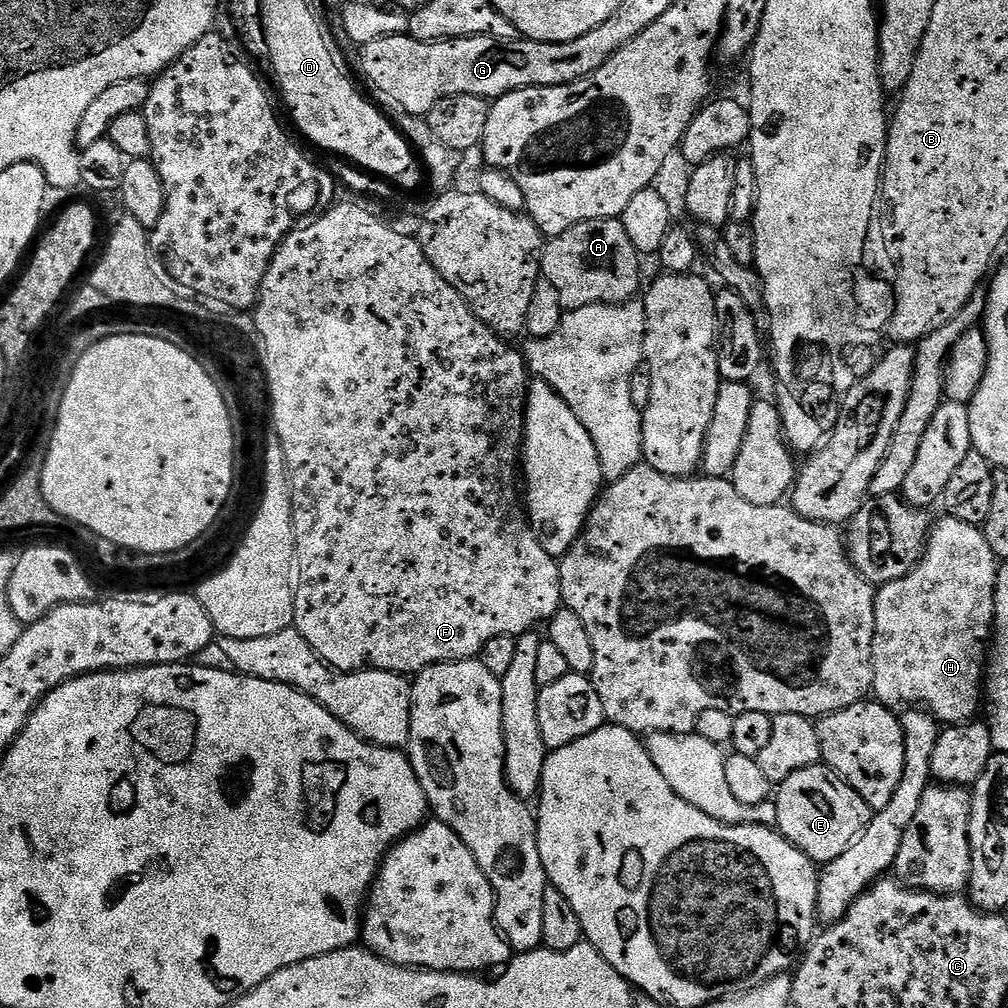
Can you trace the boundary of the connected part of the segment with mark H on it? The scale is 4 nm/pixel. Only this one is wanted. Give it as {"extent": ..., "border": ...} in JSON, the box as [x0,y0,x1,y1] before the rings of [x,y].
{"extent":[872,515,998,725],"border":[[[945,515],[931,525],[928,547],[916,566],[902,578],[876,588],[872,692],[885,708],[915,706],[929,712],[941,725],[967,724],[982,708],[986,657],[994,636],[998,557],[990,550],[983,531]]]}

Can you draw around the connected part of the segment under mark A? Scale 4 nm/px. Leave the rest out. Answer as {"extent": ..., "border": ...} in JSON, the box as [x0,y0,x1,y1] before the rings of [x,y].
{"extent":[540,219,641,310],"border":[[[623,219],[615,220],[587,220],[560,236],[553,236],[545,243],[540,257],[540,270],[543,279],[558,290],[560,308],[571,310],[585,308],[591,304],[626,304],[633,299],[640,288],[640,260],[641,253],[637,252],[634,242],[630,242],[630,234],[626,234]]]}

